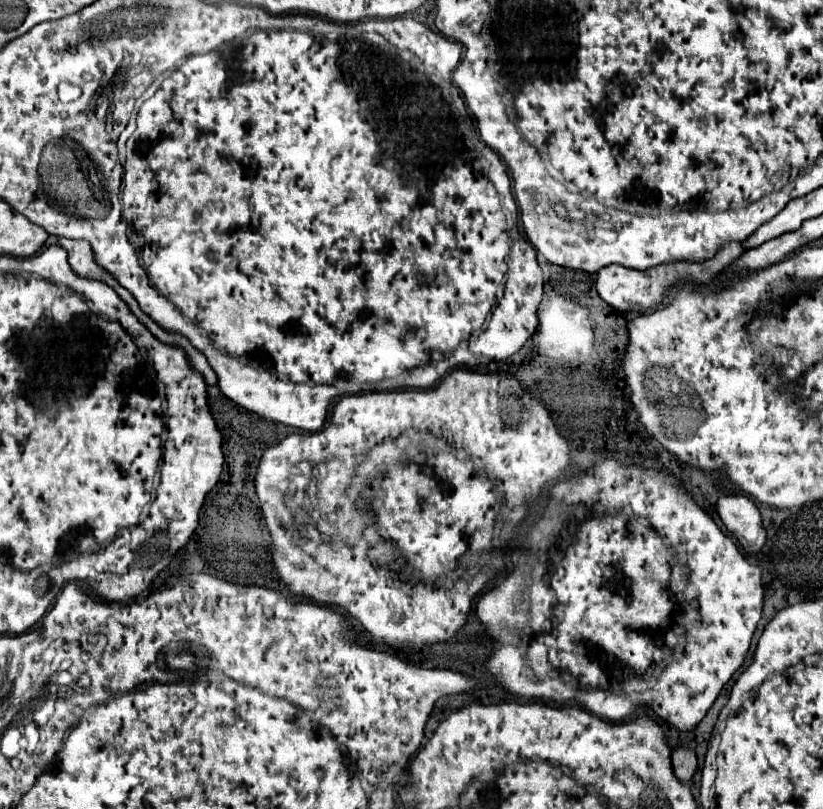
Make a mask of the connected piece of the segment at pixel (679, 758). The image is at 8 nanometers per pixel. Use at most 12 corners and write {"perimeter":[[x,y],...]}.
{"perimeter":[[674,747],[672,767],[682,783],[698,769],[694,749]]}

